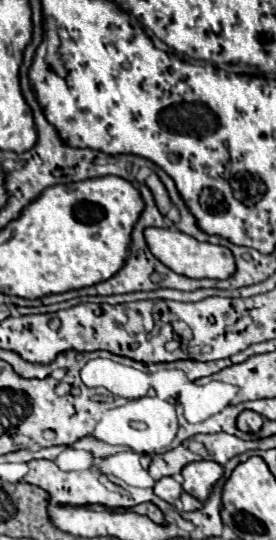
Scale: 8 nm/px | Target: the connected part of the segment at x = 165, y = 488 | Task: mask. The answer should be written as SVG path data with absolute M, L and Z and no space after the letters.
M162 478L156 482L154 486L154 494L162 500L166 500L168 504L178 504L180 496L182 496L182 484L178 478Z

